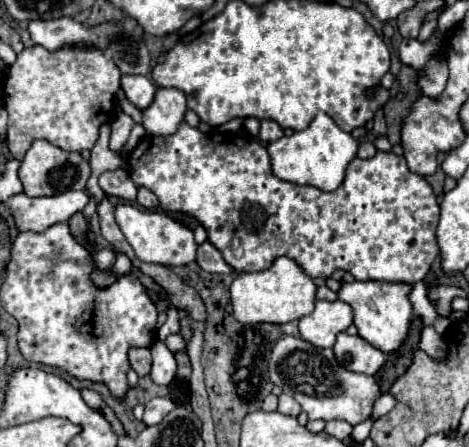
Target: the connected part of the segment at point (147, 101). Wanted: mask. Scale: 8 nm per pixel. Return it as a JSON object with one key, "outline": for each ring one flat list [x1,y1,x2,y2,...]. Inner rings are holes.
{"outline":[[126,74,122,76,120,80,122,84,122,90,126,94,126,98,140,110,148,108,154,100,154,94,156,94,156,86,150,78,146,76,132,76,132,74]]}

